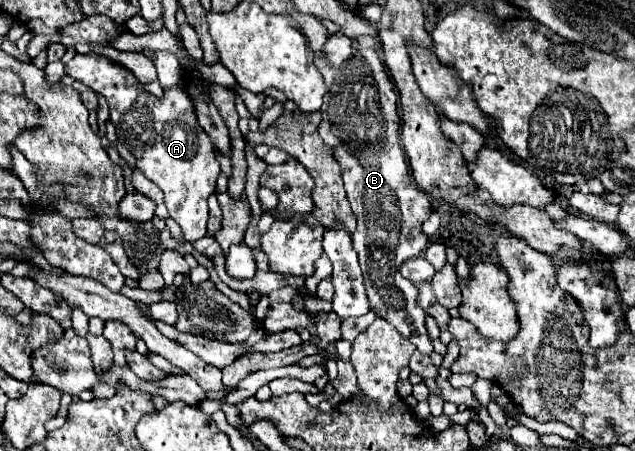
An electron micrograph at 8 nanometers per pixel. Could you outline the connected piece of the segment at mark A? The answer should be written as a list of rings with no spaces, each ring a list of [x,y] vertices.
[[[94,52],[75,55],[65,65],[65,75],[85,83],[97,95],[105,97],[109,107],[111,99],[119,103],[115,111],[109,111],[111,123],[117,127],[117,137],[137,157],[137,167],[145,173],[145,177],[165,193],[165,207],[179,223],[183,239],[195,243],[207,235],[207,199],[215,193],[215,181],[221,167],[213,155],[209,137],[197,125],[194,105],[187,89],[177,85],[167,89],[163,99],[153,97],[127,67]]]

